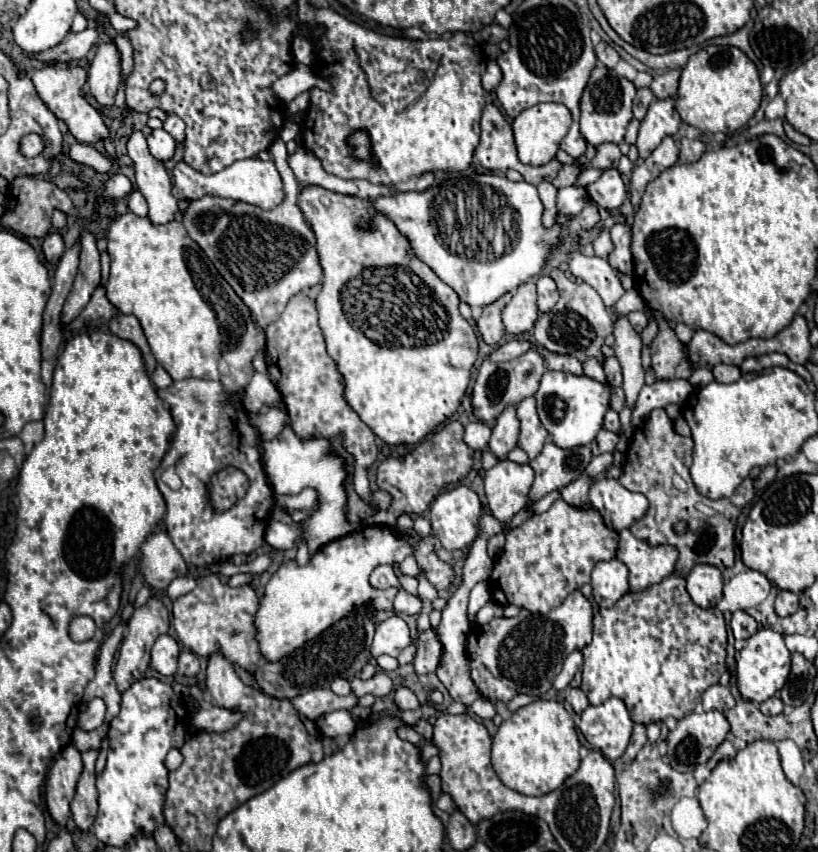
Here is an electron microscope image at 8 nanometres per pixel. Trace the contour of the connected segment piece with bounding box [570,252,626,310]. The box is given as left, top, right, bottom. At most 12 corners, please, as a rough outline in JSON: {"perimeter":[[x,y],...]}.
{"perimeter":[[570,254],[570,272],[602,296],[608,310],[626,292],[598,256]]}

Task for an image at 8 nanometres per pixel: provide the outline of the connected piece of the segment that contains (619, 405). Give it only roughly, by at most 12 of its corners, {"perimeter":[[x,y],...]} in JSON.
{"perimeter":[[610,386],[610,406],[616,412],[624,408],[624,390]]}

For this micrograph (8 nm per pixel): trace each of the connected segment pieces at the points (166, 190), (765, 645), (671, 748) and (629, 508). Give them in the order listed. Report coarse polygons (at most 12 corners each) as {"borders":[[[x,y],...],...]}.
{"borders":[[[140,130],[128,136],[136,186],[154,224],[174,220],[178,202],[170,176]],[[760,628],[736,654],[740,694],[764,702],[784,686],[792,654]],[[718,710],[684,716],[668,732],[666,762],[692,772],[726,740]],[[616,480],[590,486],[590,504],[616,532],[644,518],[648,500]]]}

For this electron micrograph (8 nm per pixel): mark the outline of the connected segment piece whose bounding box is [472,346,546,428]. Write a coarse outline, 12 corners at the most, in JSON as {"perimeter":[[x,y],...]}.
{"perimeter":[[534,346],[508,362],[486,358],[472,390],[474,416],[492,428],[506,406],[538,390]]}

